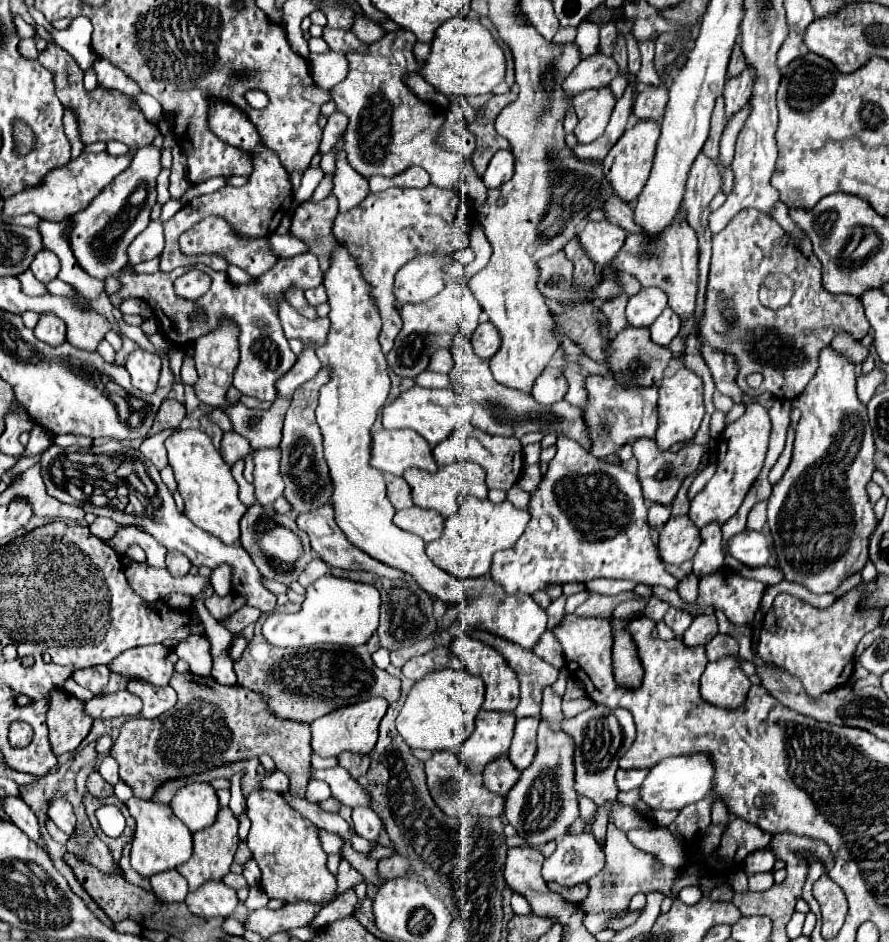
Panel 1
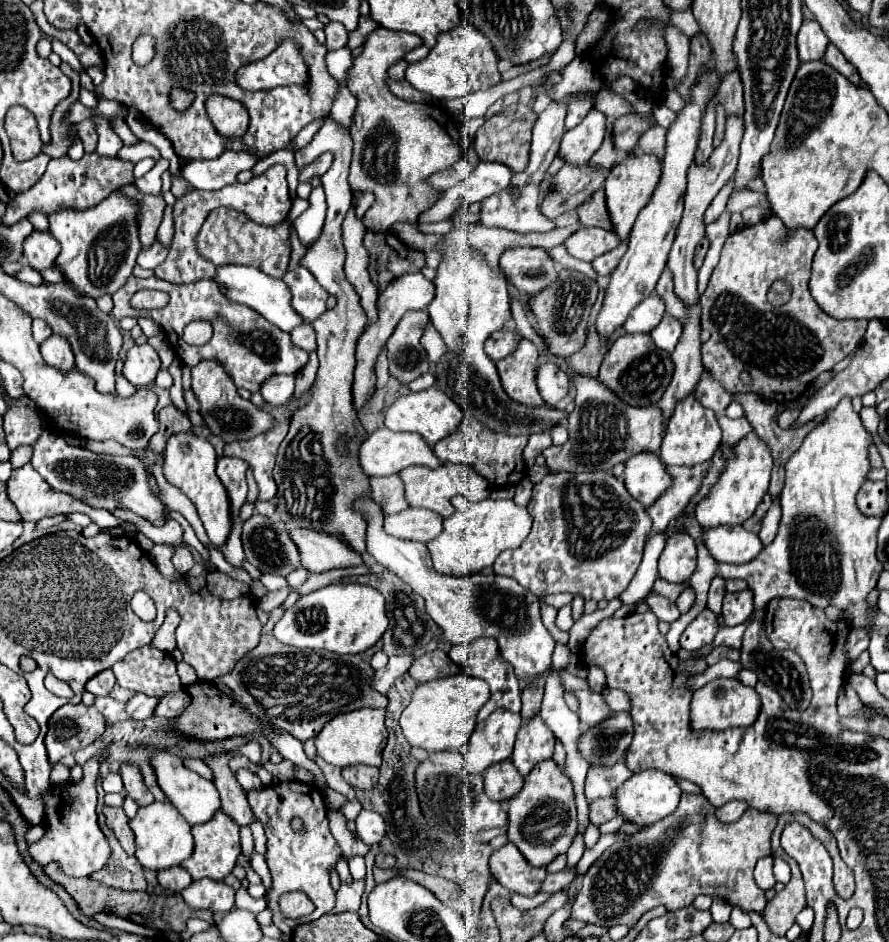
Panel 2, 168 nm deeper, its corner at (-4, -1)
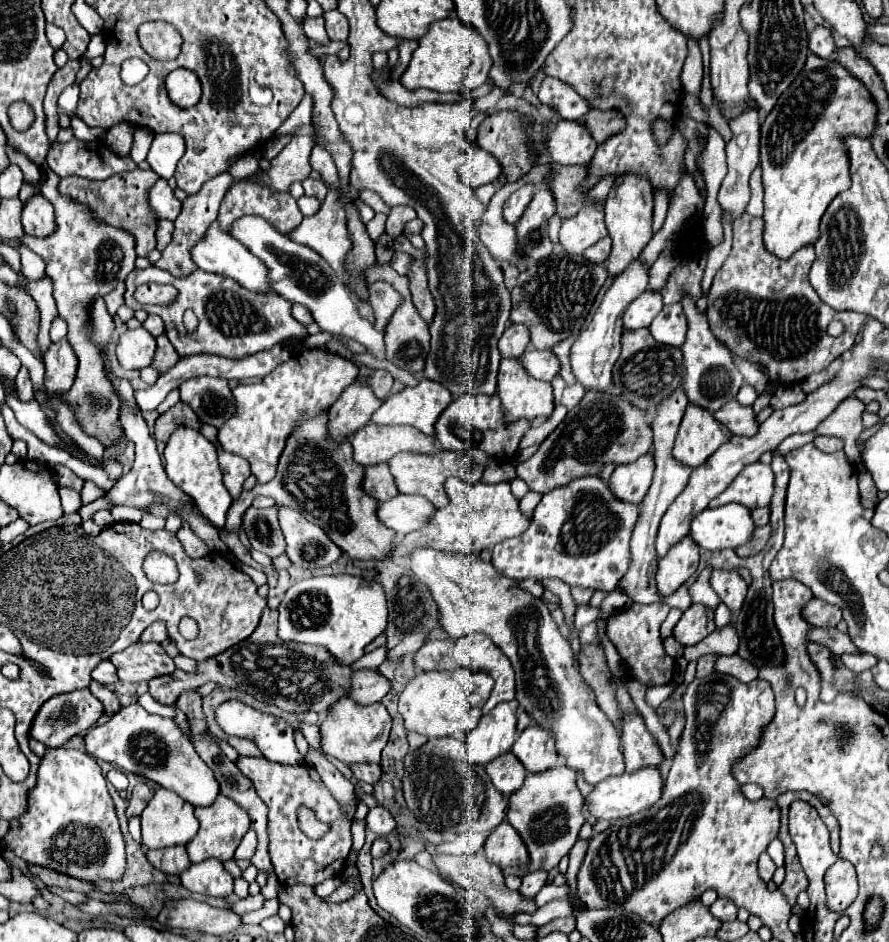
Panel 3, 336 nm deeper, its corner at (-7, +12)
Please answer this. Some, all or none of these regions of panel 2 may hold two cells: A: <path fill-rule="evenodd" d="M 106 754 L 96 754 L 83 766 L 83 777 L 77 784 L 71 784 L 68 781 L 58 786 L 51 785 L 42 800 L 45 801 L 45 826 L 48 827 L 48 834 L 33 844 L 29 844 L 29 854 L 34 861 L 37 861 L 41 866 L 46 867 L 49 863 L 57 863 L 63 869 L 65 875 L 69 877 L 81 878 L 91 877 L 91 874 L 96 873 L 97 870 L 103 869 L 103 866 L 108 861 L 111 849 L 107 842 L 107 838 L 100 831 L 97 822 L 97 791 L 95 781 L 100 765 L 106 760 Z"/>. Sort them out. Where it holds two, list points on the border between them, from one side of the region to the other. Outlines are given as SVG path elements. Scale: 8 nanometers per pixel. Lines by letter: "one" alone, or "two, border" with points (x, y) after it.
A: one

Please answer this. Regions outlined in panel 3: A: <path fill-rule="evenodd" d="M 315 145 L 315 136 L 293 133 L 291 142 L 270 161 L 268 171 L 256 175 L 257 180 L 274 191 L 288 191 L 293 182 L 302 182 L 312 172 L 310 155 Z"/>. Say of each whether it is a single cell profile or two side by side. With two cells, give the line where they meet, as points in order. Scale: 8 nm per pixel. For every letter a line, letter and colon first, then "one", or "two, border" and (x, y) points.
A: one

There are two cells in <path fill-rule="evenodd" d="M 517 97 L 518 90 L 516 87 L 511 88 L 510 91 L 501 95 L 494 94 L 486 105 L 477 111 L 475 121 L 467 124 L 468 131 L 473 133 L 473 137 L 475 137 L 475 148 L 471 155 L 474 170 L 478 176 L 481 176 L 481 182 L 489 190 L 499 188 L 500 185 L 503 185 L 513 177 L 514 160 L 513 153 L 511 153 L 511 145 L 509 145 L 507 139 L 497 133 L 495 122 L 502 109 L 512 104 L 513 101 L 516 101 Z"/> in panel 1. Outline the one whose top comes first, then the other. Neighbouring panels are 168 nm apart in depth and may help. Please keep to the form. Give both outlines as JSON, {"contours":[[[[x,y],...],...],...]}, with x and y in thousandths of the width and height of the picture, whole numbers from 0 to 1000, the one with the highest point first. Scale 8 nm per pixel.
{"contours":[[[[580,92],[564,101],[556,100],[547,111],[537,118],[534,128],[525,132],[526,139],[534,145],[534,157],[530,169],[538,187],[543,187],[558,161],[575,159],[573,150],[559,141],[557,130],[565,116],[580,107],[582,103]]],[[[575,159],[558,161],[546,179],[541,193],[547,200],[558,201],[577,188],[578,170]]]]}

